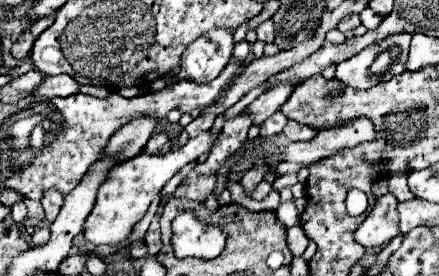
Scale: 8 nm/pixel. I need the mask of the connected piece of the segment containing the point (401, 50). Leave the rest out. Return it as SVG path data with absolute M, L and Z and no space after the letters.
M400 33L366 47L352 59L336 65L336 79L354 89L370 89L376 83L390 81L404 71L410 37L410 33Z

